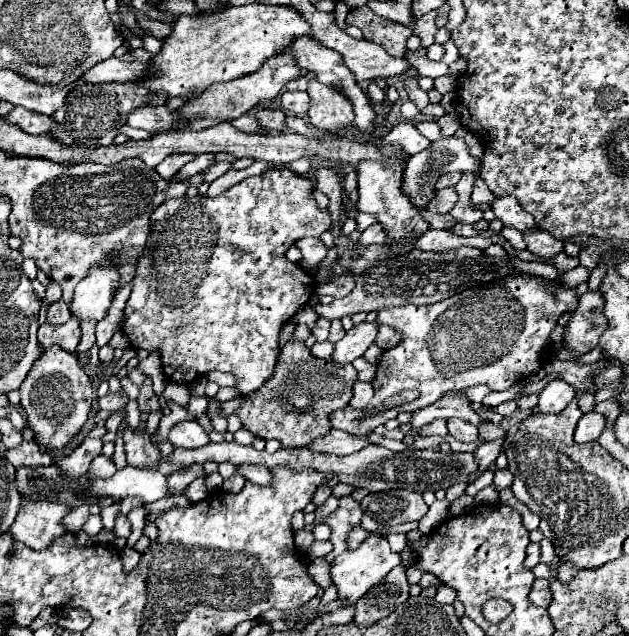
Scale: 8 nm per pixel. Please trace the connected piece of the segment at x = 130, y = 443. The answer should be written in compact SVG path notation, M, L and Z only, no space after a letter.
M126 427L126 431L124 431L124 443L126 443L126 461L128 461L130 467L138 467L138 469L154 469L154 467L158 467L162 455L160 455L160 449L152 445L152 441L150 441L148 435L144 435L144 433L136 435L136 431L132 431L130 427Z

